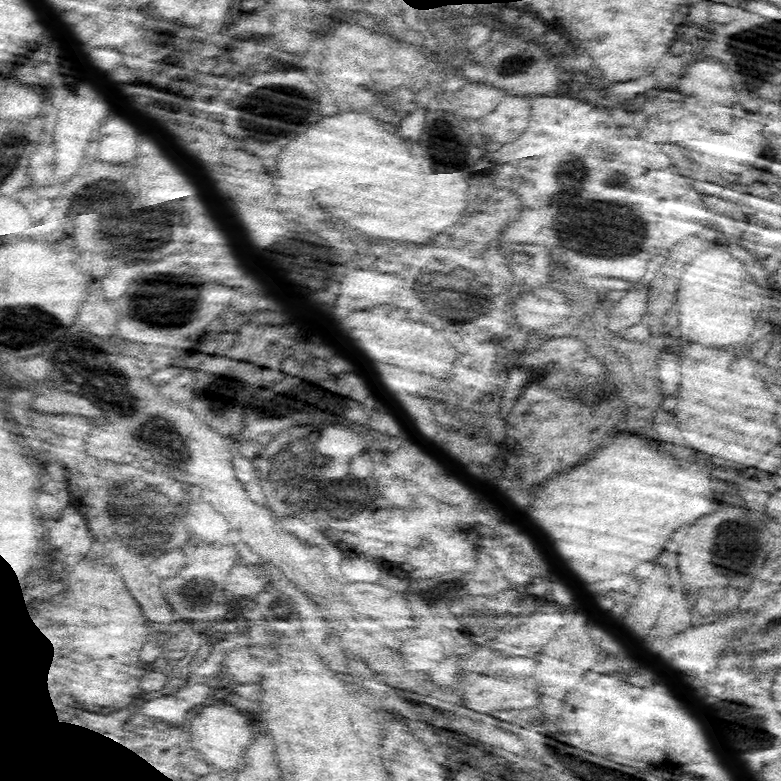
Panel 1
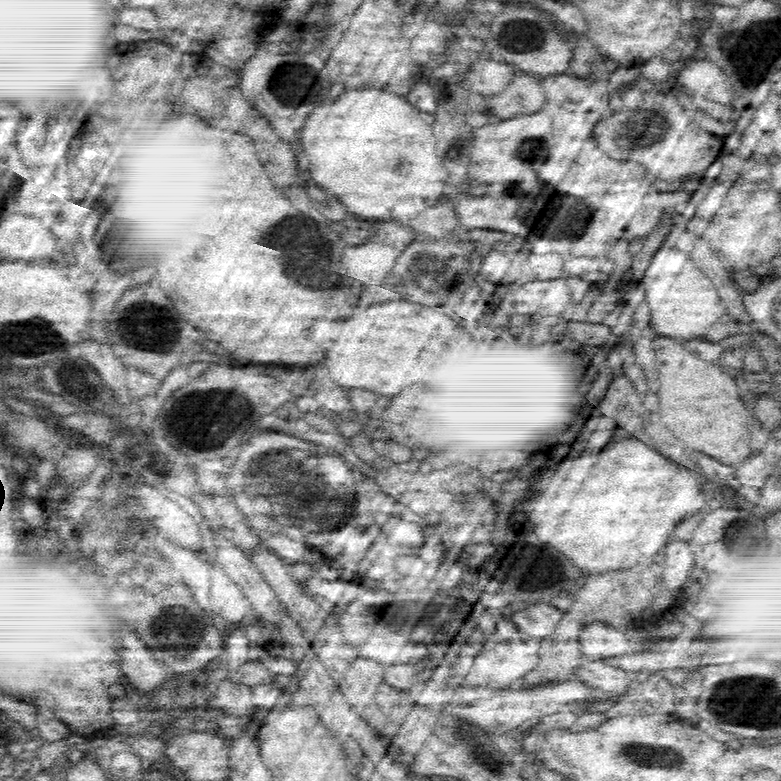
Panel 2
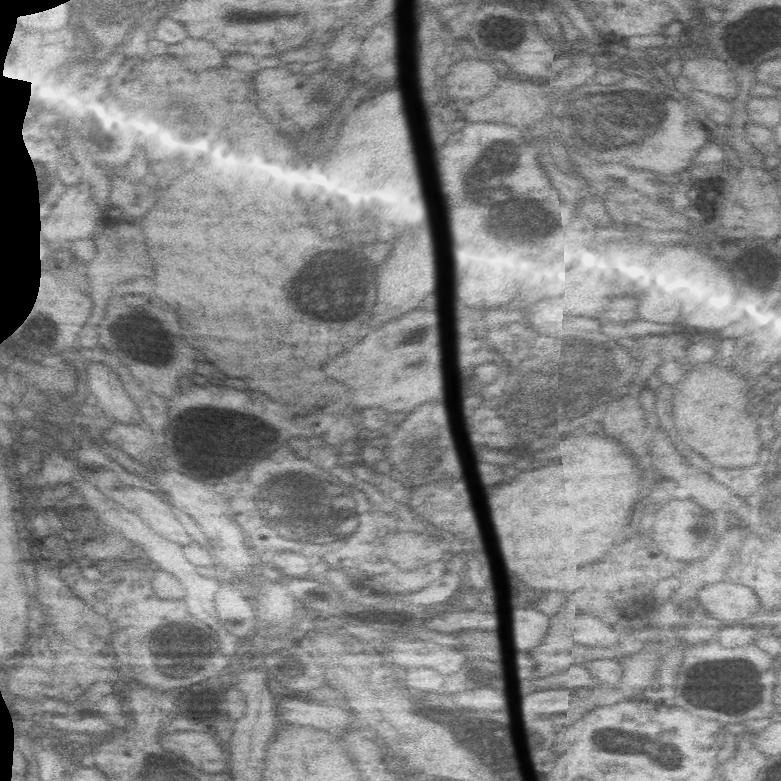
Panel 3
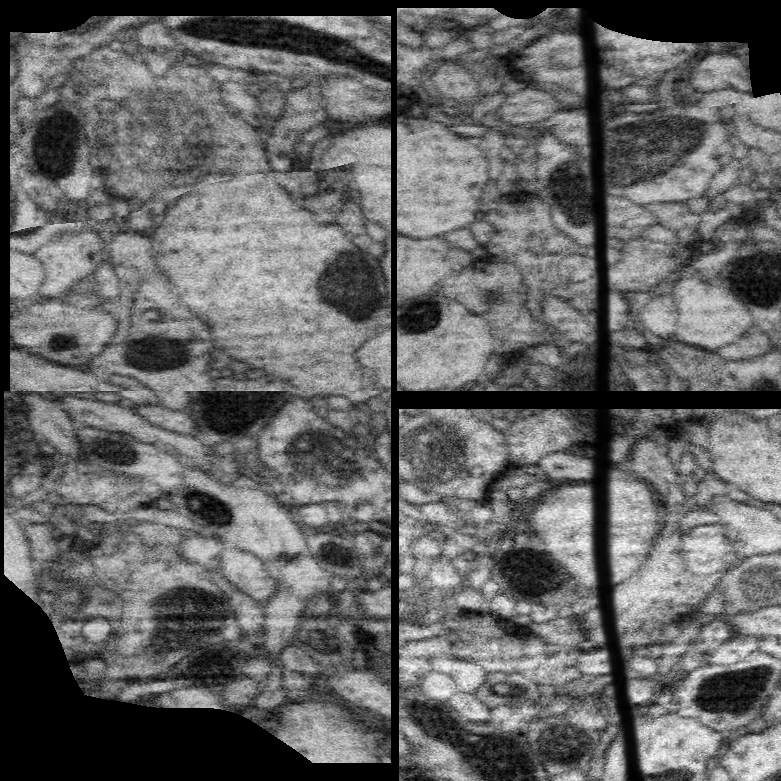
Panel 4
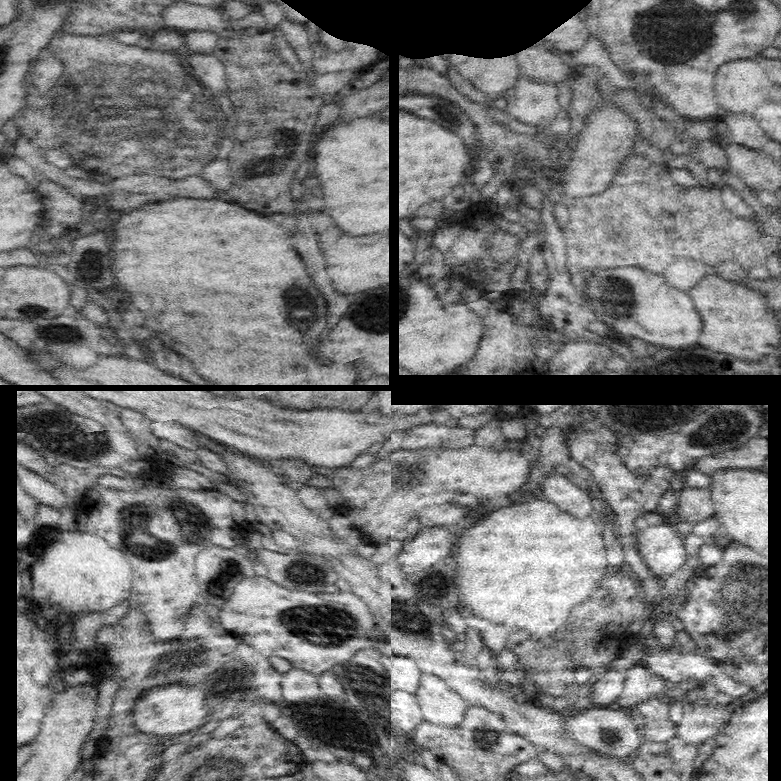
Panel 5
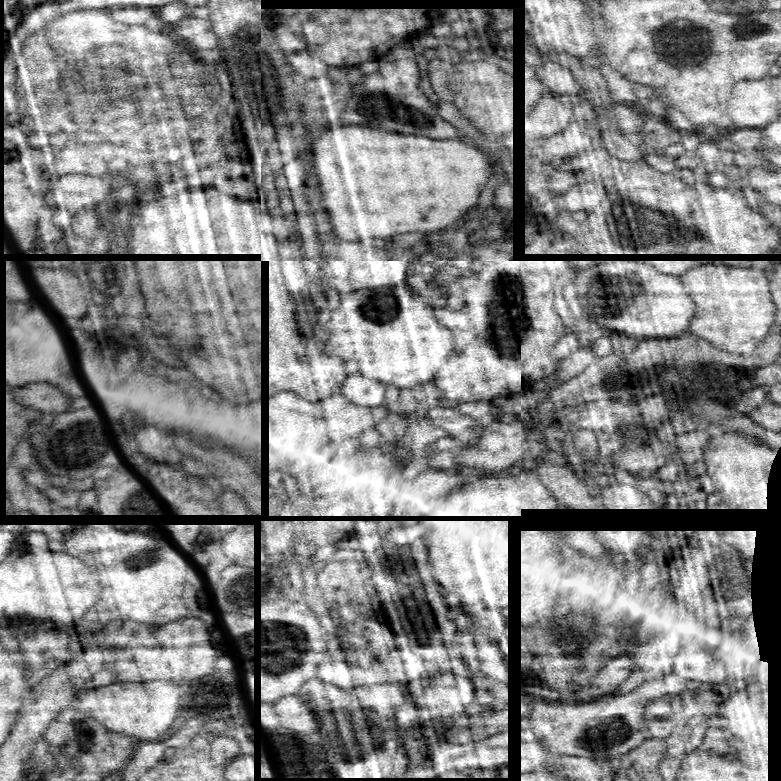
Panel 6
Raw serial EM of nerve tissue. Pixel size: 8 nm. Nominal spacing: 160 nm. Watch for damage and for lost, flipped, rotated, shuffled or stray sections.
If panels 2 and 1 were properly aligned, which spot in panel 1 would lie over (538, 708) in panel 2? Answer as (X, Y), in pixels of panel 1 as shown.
(568, 679)

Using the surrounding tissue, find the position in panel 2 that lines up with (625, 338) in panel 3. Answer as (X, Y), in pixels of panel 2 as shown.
(615, 343)

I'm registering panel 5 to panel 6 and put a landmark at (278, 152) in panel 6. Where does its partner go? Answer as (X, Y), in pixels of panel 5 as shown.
(288, 157)

